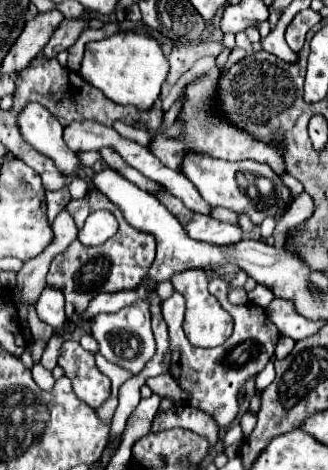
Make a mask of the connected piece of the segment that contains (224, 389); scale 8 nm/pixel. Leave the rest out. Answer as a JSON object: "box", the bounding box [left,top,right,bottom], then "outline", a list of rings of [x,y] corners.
{"box":[162,278,278,430],"outline":[[[212,278],[208,284],[210,294],[214,294],[218,298],[218,302],[222,306],[230,306],[230,314],[234,318],[234,322],[238,322],[238,326],[234,328],[232,336],[226,340],[226,344],[216,346],[216,348],[196,348],[192,346],[182,330],[182,320],[184,320],[184,298],[174,292],[170,298],[166,298],[162,302],[162,312],[164,312],[164,320],[168,324],[168,336],[170,336],[170,368],[168,374],[172,378],[180,378],[180,388],[184,392],[190,394],[188,406],[204,410],[206,414],[210,414],[218,428],[224,430],[226,426],[232,424],[232,420],[238,414],[238,392],[244,386],[244,382],[252,376],[256,376],[258,372],[264,370],[264,366],[270,362],[270,356],[274,356],[274,348],[278,342],[278,328],[276,324],[268,318],[266,310],[256,306],[256,304],[230,304],[230,300],[226,298],[228,292],[228,282],[222,278]]]}

